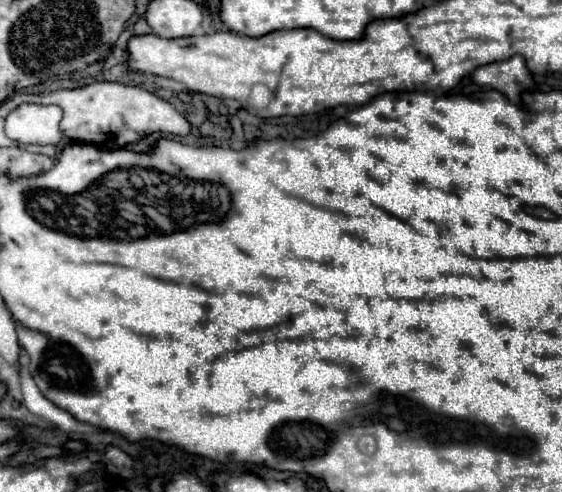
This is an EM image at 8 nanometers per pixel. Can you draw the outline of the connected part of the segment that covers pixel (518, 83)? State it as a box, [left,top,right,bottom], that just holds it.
[471,55,533,103]

